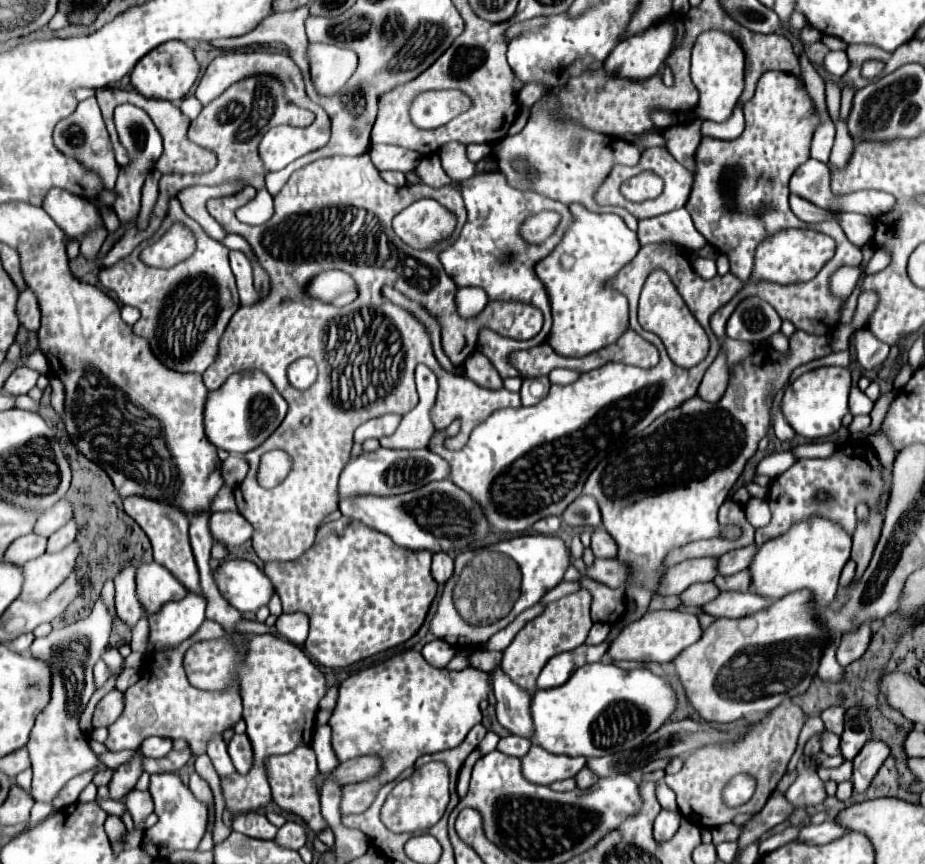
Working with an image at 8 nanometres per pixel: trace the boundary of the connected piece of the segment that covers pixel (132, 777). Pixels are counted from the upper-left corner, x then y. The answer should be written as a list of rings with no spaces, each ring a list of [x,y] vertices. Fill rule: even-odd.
[[[134,758],[126,764],[122,764],[120,768],[114,770],[114,776],[108,784],[108,792],[110,792],[110,798],[112,800],[122,800],[134,786],[136,786],[136,780],[140,778],[142,774],[142,762],[140,758]]]

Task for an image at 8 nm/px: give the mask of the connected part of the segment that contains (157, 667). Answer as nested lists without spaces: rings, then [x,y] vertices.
[[[204,620],[204,624],[182,644],[172,646],[170,650],[158,650],[150,656],[144,656],[140,666],[140,680],[132,684],[124,692],[124,712],[120,718],[108,726],[108,738],[104,746],[112,752],[118,750],[136,750],[144,738],[148,736],[164,736],[170,740],[182,738],[190,742],[190,750],[194,756],[200,756],[206,752],[206,746],[214,734],[222,734],[224,730],[232,728],[242,718],[242,700],[238,694],[238,682],[236,677],[228,690],[224,692],[206,692],[196,690],[190,686],[186,672],[182,668],[184,652],[202,640],[220,638],[224,634],[222,626],[218,626],[212,620]]]

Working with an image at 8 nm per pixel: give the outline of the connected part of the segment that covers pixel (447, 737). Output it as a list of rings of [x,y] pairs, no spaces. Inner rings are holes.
[[[402,652],[340,684],[338,704],[328,720],[334,754],[340,762],[358,756],[378,756],[382,762],[416,762],[422,754],[454,748],[482,720],[480,698],[488,698],[486,672],[434,668],[420,652]]]

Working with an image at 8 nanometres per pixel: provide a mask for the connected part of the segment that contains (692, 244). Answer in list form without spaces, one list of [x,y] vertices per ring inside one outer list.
[[[686,208],[640,220],[638,238],[642,246],[652,242],[674,242],[686,250],[700,250],[706,246],[704,236],[694,228]]]

